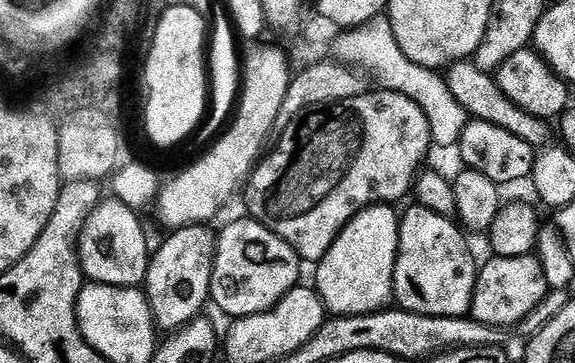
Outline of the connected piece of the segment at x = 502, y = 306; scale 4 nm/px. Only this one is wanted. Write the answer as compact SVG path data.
M535 255L525 257L492 256L490 260L484 265L482 262L475 278L475 294L471 300L470 316L480 321L482 325L518 326L548 295L549 290L542 260Z

